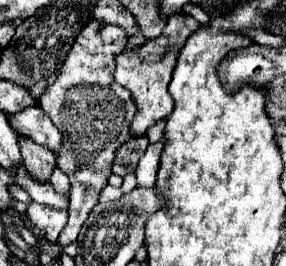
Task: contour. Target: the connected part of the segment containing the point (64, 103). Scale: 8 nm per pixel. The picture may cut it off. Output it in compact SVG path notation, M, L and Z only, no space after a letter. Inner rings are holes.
M89 20L79 32L73 48L69 50L57 80L41 96L39 106L63 132L63 152L57 154L57 166L69 176L69 222L57 238L57 246L65 248L77 240L83 222L87 220L91 208L97 204L101 188L111 176L111 164L115 150L131 140L127 132L131 116L135 114L135 104L131 94L115 82L111 76L111 56L127 46L127 34L121 26L101 24Z

